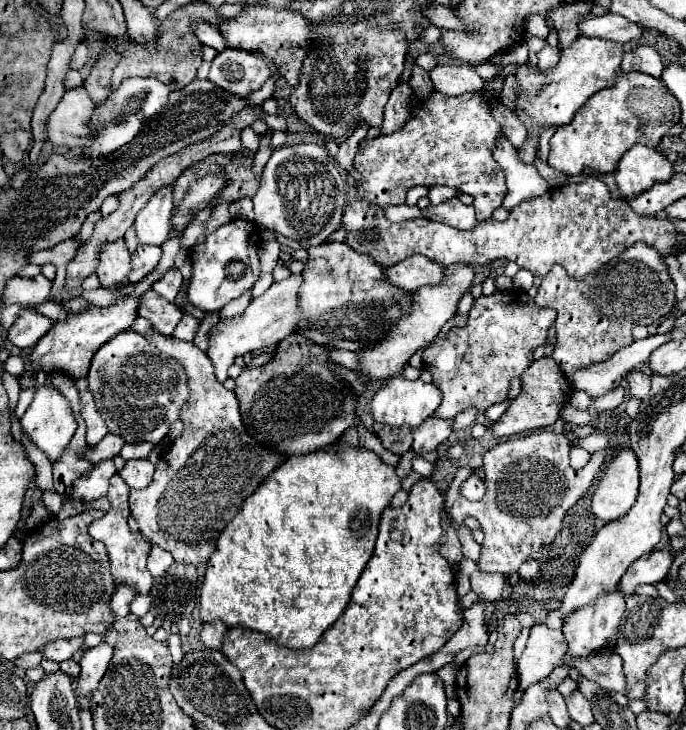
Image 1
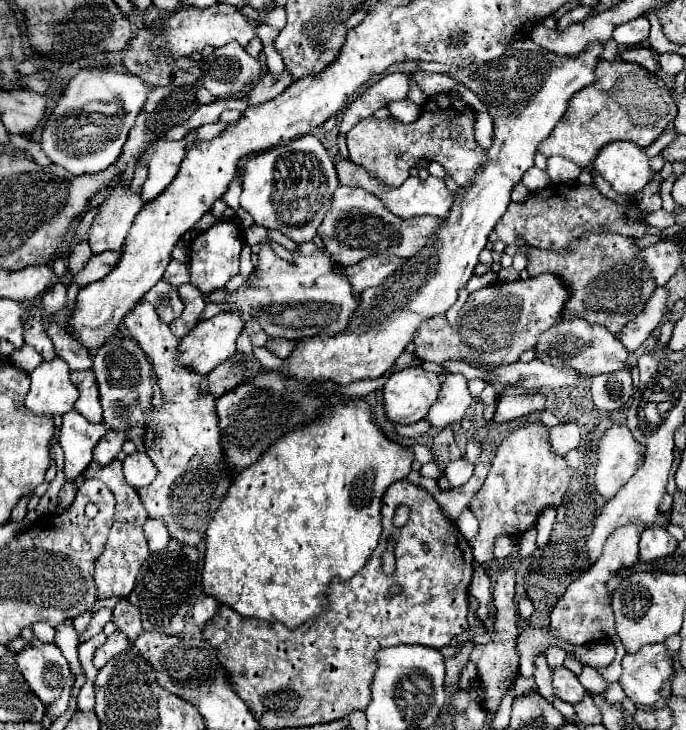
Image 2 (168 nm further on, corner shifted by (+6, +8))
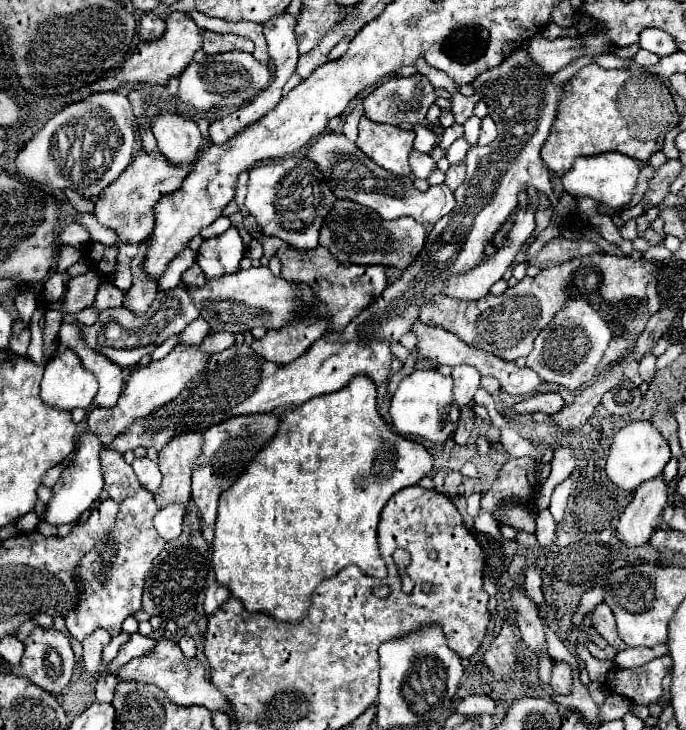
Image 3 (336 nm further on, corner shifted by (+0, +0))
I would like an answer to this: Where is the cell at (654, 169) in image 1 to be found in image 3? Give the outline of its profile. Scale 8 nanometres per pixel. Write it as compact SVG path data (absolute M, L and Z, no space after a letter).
M599 153L591 157L577 157L573 167L563 175L563 187L573 197L591 197L597 203L605 203L611 209L627 205L635 193L635 183L639 177L639 165L635 159L621 153Z

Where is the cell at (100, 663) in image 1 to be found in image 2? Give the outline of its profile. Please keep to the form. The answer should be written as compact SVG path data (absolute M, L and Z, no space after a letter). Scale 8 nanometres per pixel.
M115 631L113 635L109 635L107 637L107 641L101 645L101 647L97 647L95 649L95 655L93 655L93 665L97 667L97 669L101 669L113 655L117 655L117 653L121 653L121 651L125 651L129 647L129 641L127 641L127 637L123 635L123 633L119 633L119 631Z

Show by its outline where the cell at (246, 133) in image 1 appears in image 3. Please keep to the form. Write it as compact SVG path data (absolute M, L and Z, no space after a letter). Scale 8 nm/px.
M161 111L153 121L153 133L161 153L173 165L191 163L197 151L205 145L203 135L193 119L185 119L173 111Z

